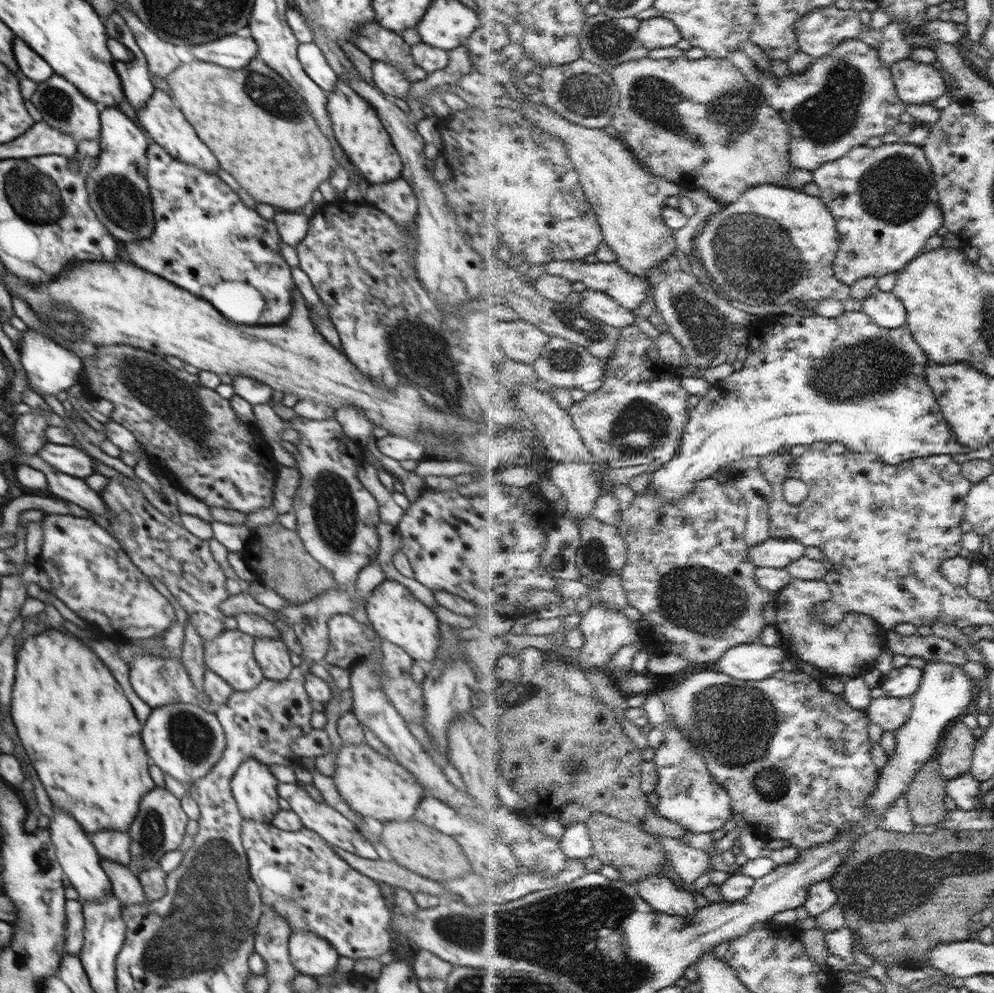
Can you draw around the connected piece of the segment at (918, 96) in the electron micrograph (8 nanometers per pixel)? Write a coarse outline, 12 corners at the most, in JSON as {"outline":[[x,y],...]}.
{"outline":[[908,57],[891,66],[907,105],[934,103],[946,90],[931,64]]}

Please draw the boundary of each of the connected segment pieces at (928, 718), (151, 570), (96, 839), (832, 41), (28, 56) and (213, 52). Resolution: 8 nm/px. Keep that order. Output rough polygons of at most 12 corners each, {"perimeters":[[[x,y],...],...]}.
{"perimeters":[[[927,661],[911,720],[871,796],[887,815],[972,702],[966,671]],[[108,478],[100,494],[134,566],[204,641],[226,628],[209,542]],[[102,830],[90,835],[101,858],[128,866],[131,836]],[[823,6],[798,21],[802,51],[820,58],[866,27],[860,11]],[[16,36],[20,75],[35,83],[54,74],[45,60]],[[228,34],[192,46],[202,62],[241,70],[257,57],[256,41]]]}

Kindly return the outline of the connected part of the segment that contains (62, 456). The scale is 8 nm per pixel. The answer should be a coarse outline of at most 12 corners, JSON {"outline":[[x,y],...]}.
{"outline":[[49,442],[38,455],[60,472],[81,479],[95,473],[86,451]]}

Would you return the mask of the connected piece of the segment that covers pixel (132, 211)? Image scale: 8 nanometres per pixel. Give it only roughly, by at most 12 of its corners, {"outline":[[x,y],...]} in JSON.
{"outline":[[102,110],[88,205],[118,241],[152,236],[149,139]]}

